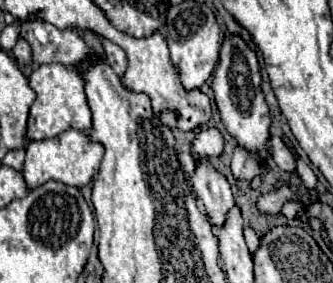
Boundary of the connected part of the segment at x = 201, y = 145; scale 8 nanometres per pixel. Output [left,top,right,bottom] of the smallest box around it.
[191,127,225,167]

